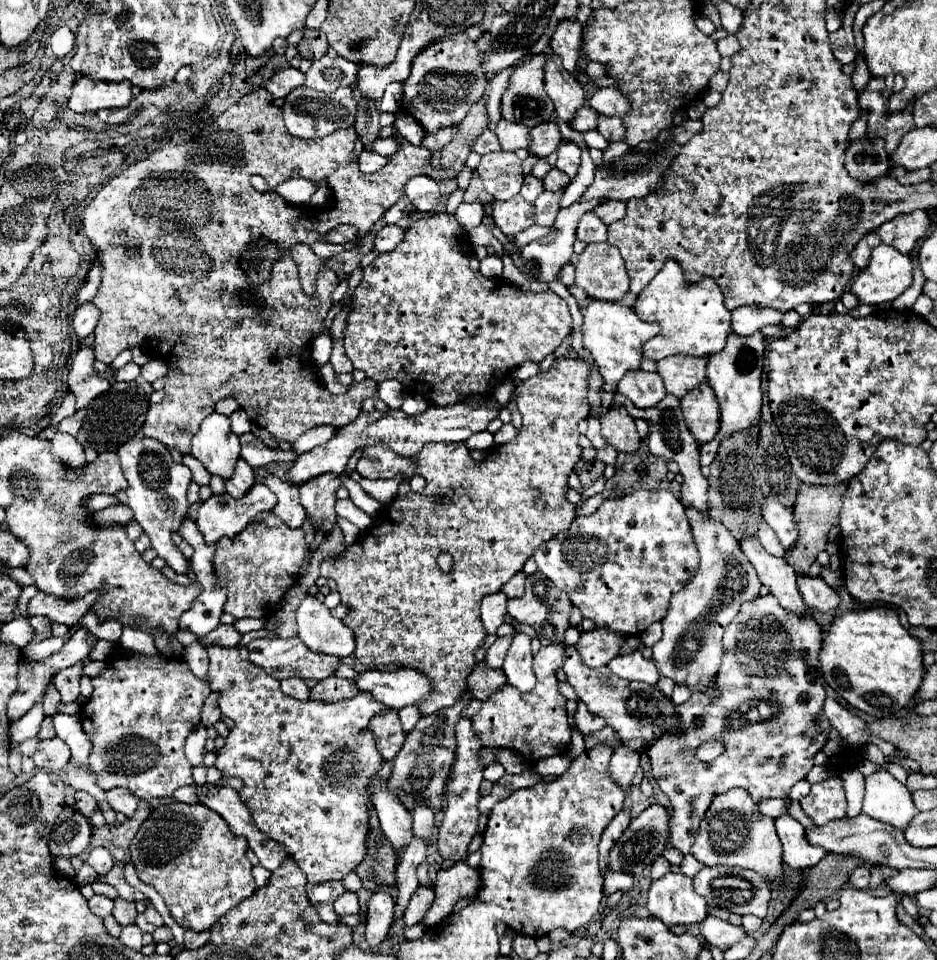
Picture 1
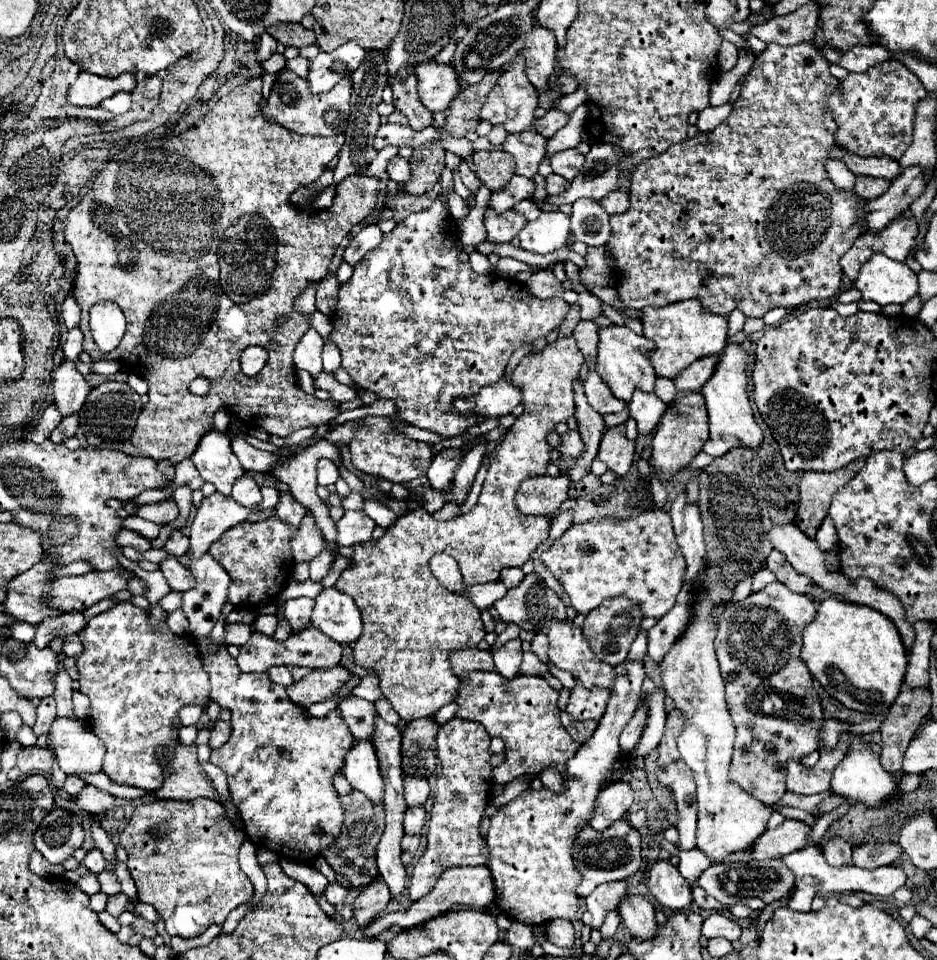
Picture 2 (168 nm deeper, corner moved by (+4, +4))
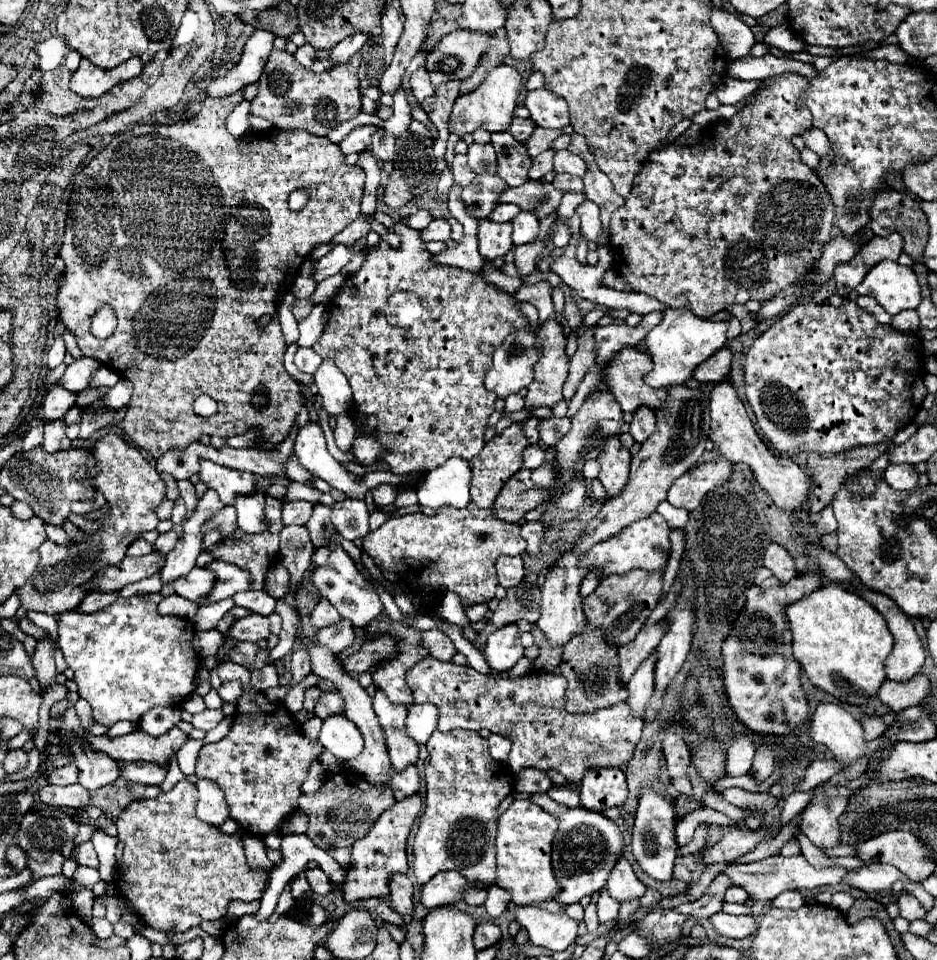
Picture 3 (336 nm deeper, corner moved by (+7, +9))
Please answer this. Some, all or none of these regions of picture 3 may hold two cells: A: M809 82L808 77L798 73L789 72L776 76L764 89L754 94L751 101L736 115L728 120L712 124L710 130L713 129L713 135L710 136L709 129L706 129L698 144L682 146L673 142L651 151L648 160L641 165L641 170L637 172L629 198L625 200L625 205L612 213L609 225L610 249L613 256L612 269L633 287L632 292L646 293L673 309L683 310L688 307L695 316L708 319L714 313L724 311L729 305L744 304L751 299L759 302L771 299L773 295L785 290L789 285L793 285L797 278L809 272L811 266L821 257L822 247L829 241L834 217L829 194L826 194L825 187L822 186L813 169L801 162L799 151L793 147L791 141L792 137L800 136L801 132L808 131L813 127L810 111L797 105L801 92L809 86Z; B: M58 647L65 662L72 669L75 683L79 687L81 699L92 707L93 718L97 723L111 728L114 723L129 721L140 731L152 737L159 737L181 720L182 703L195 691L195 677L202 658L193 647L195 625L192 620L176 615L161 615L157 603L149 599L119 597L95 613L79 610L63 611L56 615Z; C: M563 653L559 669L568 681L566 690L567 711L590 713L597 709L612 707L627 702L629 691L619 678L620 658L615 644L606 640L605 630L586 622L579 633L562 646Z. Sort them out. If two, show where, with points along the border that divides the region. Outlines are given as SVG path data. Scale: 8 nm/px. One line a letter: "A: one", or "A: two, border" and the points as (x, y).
A: one
B: two, border (181, 708), (161, 705), (153, 706), (140, 717), (137, 725)
C: one

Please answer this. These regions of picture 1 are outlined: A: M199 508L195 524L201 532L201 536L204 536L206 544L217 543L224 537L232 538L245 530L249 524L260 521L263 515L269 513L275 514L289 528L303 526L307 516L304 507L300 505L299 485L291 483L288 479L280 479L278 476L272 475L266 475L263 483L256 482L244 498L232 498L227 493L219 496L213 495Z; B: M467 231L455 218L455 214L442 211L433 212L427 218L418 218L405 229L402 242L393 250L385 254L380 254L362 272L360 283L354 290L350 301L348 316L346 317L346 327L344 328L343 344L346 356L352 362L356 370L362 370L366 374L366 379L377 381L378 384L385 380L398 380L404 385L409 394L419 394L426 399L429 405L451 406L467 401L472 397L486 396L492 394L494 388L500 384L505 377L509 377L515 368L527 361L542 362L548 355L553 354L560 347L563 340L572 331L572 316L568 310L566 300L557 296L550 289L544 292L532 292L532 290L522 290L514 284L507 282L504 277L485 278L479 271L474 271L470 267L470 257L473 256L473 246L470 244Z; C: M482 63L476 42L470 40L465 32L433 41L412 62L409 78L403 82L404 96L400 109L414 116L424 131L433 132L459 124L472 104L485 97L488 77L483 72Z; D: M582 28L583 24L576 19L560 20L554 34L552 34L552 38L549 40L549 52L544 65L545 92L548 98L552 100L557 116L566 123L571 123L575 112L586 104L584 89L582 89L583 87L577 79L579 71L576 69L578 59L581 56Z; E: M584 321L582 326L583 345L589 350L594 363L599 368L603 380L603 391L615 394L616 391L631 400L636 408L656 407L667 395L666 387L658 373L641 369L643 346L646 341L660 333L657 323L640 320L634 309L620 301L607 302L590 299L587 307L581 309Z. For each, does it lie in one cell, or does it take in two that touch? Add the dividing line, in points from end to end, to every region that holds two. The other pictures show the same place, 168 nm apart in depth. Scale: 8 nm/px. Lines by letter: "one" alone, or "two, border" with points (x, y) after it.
A: two, border (262, 483), (276, 498), (276, 503), (271, 510), (272, 512)
B: one
C: one
D: two, border (549, 52), (553, 52), (560, 59), (560, 63), (576, 77)
E: two, border (641, 369), (629, 371), (617, 383), (617, 390)

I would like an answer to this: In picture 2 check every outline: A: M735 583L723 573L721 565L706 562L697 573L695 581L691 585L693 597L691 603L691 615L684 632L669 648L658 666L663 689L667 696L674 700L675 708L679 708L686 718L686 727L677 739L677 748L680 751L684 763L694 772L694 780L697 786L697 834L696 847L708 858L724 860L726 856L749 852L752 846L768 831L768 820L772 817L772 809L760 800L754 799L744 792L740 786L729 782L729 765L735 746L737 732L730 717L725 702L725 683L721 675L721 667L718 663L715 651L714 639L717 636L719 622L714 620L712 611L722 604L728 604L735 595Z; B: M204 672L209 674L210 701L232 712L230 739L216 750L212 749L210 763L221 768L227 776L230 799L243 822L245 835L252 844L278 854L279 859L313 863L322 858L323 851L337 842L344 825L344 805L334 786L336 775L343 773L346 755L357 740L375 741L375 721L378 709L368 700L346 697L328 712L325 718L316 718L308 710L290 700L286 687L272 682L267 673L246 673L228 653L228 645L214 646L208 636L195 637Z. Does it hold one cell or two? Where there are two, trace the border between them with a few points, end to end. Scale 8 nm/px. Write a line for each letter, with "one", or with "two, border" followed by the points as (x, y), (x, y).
A: one
B: two, border (337, 706), (347, 723), (347, 727), (357, 739)

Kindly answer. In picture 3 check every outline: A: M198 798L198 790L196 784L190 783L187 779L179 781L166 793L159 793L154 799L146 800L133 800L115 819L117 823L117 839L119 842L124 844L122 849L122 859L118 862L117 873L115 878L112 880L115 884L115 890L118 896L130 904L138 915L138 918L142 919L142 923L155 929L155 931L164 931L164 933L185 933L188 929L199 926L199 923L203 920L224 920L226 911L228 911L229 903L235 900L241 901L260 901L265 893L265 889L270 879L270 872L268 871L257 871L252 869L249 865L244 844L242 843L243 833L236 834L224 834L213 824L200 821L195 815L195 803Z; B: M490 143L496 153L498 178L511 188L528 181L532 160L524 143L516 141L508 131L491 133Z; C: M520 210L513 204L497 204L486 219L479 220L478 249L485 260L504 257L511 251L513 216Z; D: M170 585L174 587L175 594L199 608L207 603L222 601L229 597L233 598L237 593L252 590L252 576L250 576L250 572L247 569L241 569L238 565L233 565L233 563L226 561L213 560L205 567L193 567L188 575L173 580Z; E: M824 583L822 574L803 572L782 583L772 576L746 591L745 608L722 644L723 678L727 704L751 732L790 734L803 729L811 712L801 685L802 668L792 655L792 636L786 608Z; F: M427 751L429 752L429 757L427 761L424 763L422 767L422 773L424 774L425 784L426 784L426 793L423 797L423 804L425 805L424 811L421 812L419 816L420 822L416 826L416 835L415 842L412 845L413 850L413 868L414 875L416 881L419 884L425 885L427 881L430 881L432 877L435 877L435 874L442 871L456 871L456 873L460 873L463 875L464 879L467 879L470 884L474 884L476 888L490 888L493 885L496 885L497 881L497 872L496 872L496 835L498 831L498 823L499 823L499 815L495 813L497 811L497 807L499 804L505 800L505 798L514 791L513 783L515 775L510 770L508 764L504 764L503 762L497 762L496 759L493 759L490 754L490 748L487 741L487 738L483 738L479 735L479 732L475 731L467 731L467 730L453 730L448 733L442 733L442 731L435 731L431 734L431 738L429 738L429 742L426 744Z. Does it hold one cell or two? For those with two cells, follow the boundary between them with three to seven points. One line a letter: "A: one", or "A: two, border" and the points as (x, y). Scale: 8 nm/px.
A: one
B: one
C: two, border (486, 219), (489, 218), (495, 222), (510, 222)
D: two, border (207, 566), (215, 575), (215, 582), (210, 590), (207, 602)
E: one
F: one

